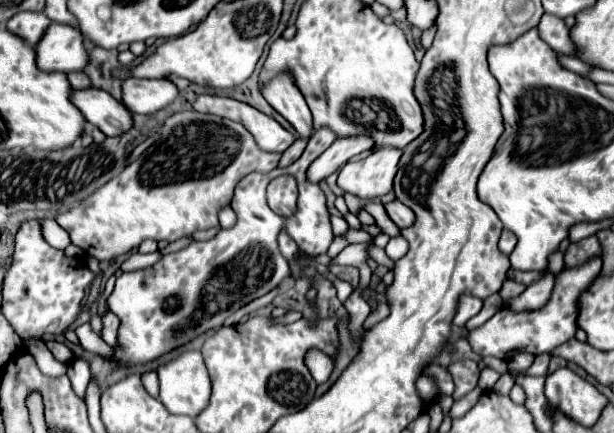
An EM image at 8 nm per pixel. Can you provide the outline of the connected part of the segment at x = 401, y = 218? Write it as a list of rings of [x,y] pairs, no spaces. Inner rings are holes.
[[[393,200],[384,205],[384,207],[387,214],[389,214],[389,218],[391,218],[399,228],[407,228],[409,224],[415,222],[415,214],[413,214],[413,210],[411,210],[409,206],[401,204],[399,200]]]

